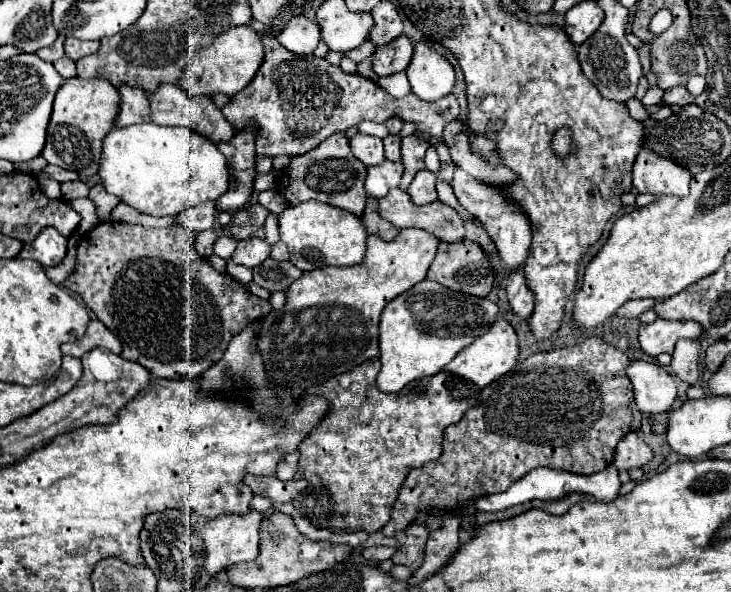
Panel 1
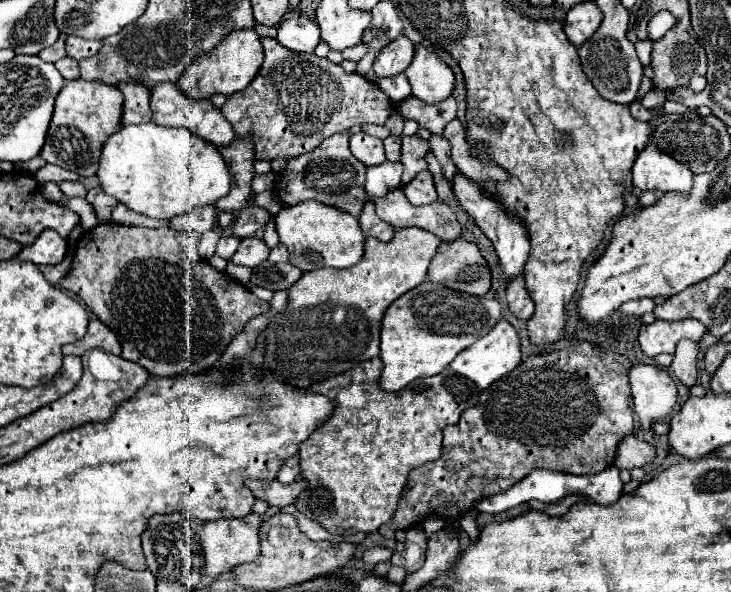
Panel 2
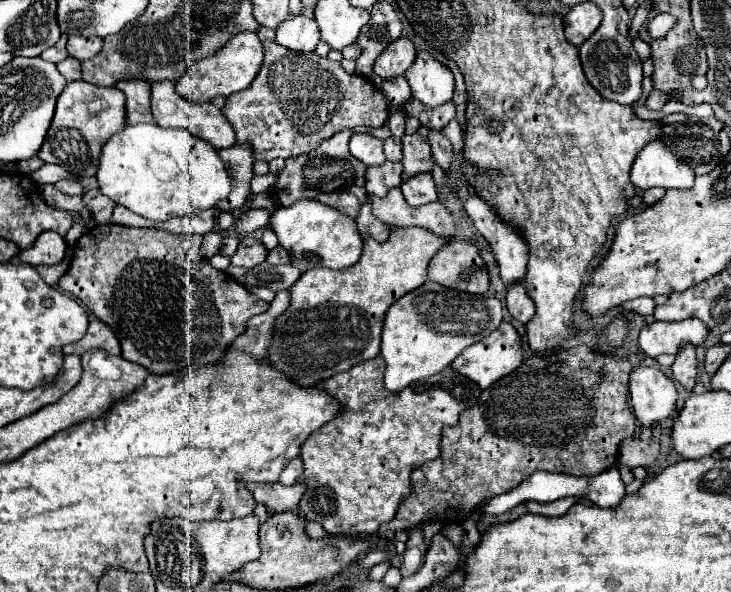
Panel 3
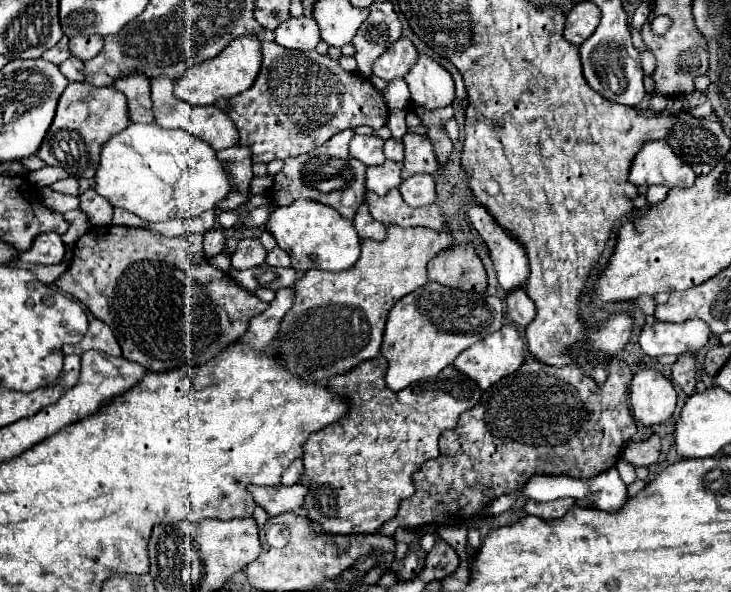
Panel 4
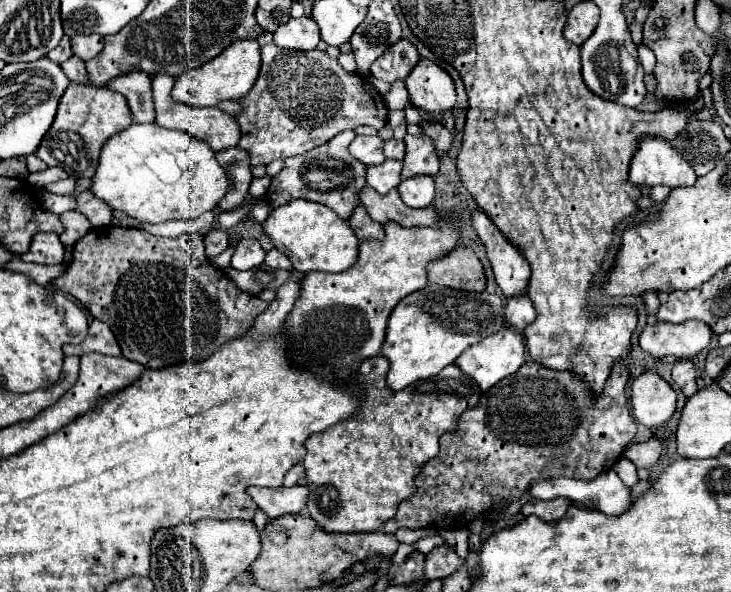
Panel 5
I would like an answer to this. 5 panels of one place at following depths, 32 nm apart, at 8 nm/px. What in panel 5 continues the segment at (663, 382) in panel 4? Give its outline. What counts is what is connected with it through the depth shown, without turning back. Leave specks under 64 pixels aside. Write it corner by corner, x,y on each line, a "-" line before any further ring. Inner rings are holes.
644,372
632,382
632,416
646,428
666,424
676,412
676,392
656,372

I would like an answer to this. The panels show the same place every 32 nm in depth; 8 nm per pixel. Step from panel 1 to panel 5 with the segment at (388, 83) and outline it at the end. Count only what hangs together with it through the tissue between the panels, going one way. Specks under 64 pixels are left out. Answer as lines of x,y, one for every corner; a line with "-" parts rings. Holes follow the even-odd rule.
404,82
392,84
390,92
384,96
384,102
388,110
404,110
404,106
408,104
408,92
406,92

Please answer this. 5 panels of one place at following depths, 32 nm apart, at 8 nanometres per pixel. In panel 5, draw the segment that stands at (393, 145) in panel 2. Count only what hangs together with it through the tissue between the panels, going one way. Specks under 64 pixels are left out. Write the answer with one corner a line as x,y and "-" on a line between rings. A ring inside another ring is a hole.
388,140
384,146
384,156
386,158
396,158
396,160
404,160
404,142
402,140

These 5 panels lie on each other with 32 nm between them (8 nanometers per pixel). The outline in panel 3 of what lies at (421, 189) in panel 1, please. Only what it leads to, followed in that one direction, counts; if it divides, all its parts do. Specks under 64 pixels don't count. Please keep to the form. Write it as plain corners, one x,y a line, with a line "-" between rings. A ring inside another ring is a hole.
422,172
418,176
412,176
410,180
406,180
400,186
400,190
402,190
406,202
412,208
424,206
424,204
430,204
430,202
438,200
438,194
436,194
436,188
434,188
434,180
432,180
430,172

